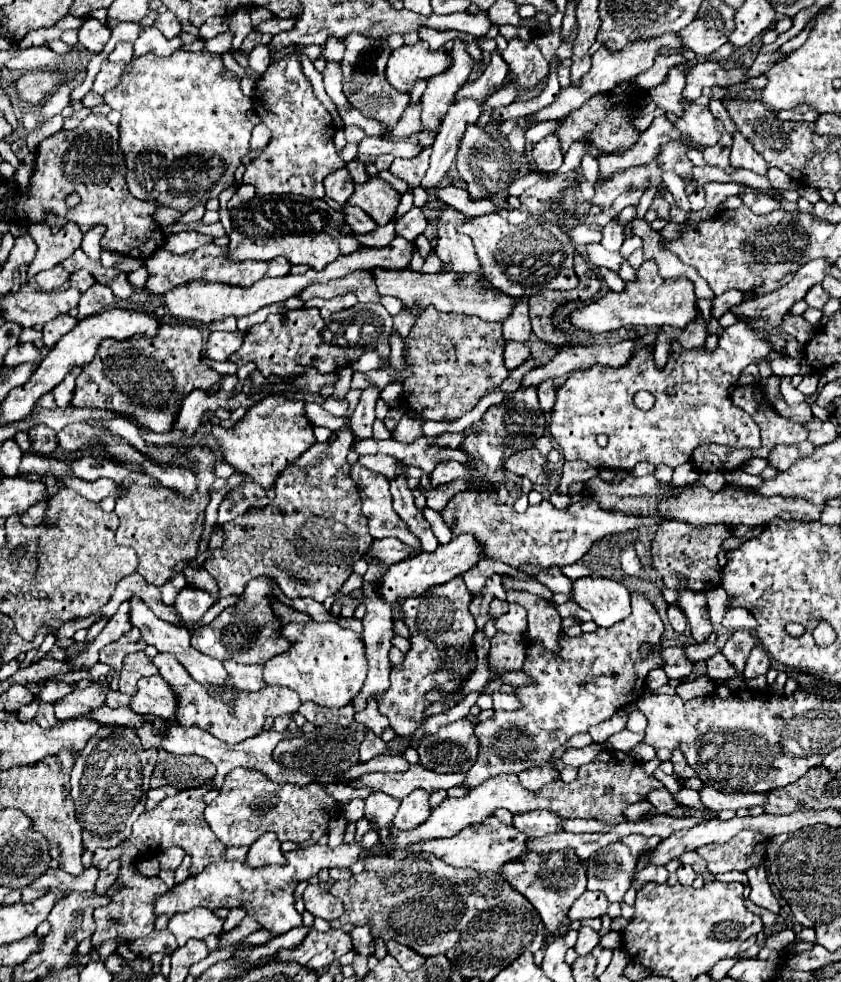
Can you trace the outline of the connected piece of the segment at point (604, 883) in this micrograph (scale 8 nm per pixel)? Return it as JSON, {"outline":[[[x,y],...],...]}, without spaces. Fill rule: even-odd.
{"outline":[[[611,842],[593,852],[587,860],[587,890],[599,890],[609,902],[623,902],[623,894],[631,886],[637,858],[621,842]]]}

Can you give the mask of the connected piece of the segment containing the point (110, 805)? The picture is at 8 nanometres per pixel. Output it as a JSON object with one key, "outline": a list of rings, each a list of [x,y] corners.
{"outline":[[[103,726],[93,740],[81,750],[81,756],[75,758],[75,766],[71,770],[71,798],[75,802],[77,820],[83,826],[83,846],[95,850],[97,846],[117,846],[131,834],[133,822],[139,814],[145,812],[145,800],[149,790],[149,778],[157,762],[155,748],[141,748],[137,734],[127,726]]]}

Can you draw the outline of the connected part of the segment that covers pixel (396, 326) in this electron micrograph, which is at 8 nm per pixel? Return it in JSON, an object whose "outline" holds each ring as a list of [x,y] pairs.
{"outline":[[[417,306],[411,308],[411,314],[405,312],[405,310],[401,310],[397,316],[393,316],[393,330],[399,332],[401,336],[407,336],[419,314],[421,314],[421,310]]]}

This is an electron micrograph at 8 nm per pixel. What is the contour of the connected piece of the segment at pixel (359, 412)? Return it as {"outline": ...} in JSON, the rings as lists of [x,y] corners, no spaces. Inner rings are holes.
{"outline":[[[367,388],[363,390],[359,404],[351,416],[351,428],[353,434],[359,438],[369,438],[371,436],[371,428],[373,428],[373,420],[375,420],[375,402],[379,398],[379,390],[377,388]]]}

